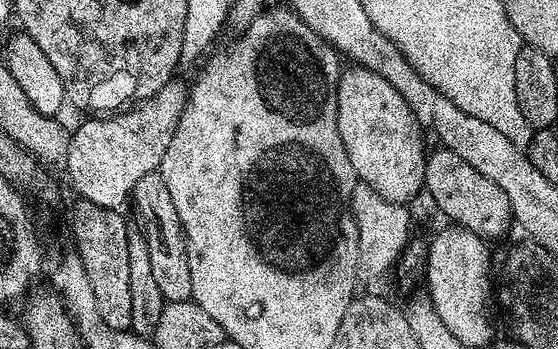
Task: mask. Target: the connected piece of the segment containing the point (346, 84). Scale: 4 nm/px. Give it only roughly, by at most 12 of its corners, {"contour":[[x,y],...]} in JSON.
{"contour":[[376,72],[338,86],[357,177],[407,205],[424,188],[412,107]]}

